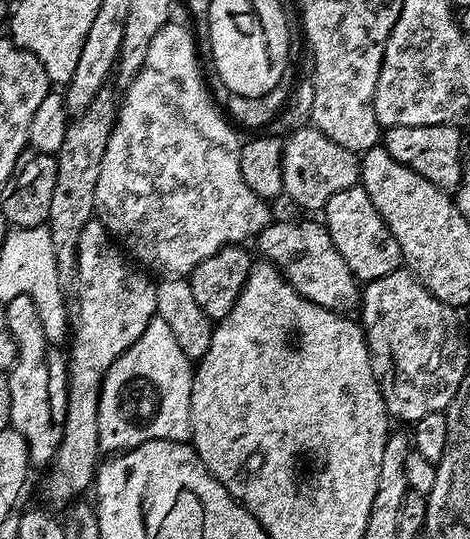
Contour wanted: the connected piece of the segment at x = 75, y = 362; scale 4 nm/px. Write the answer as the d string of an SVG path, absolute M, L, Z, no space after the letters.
M92 217L85 225L85 229L81 229L81 235L77 241L77 269L75 270L75 282L73 284L73 292L75 291L75 332L71 335L71 355L66 356L67 361L67 416L63 422L63 436L61 443L55 454L55 458L49 464L51 472L47 475L47 495L53 502L59 503L58 505L66 504L68 501L74 500L83 490L92 486L95 478L95 472L101 462L101 448L99 446L99 430L97 429L97 413L99 412L99 394L103 388L103 378L107 370L111 368L113 361L117 357L121 357L121 353L125 353L125 349L129 349L129 345L133 345L133 341L137 341L137 337L141 337L141 333L145 333L145 329L149 325L151 319L156 318L155 306L157 305L157 293L155 292L156 284L150 283L146 279L148 276L120 248L117 246L111 234L105 229L105 225Z

